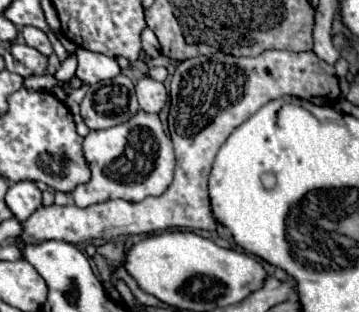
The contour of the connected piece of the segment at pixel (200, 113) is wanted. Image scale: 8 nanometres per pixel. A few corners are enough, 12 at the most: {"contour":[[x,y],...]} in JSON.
{"contour":[[270,49],[182,61],[160,197],[42,205],[16,243],[214,231],[220,145],[284,95],[340,97],[332,65]]}

